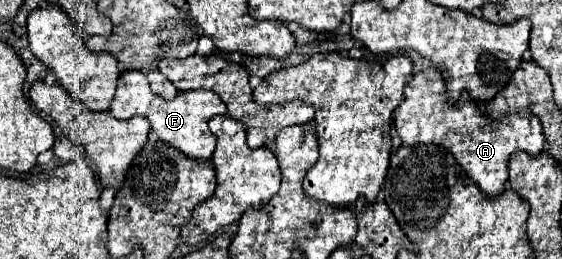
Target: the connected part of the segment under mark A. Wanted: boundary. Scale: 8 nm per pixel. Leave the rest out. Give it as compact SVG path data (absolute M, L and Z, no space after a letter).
M428 67L412 77L404 87L404 101L394 111L394 125L402 139L402 145L440 145L448 149L456 163L462 167L466 177L478 185L486 197L496 197L506 191L508 181L508 159L514 151L526 151L530 157L540 155L544 149L544 135L540 121L532 113L510 115L496 121L484 117L484 113L474 105L464 93L456 103L446 97L446 87L442 75Z

